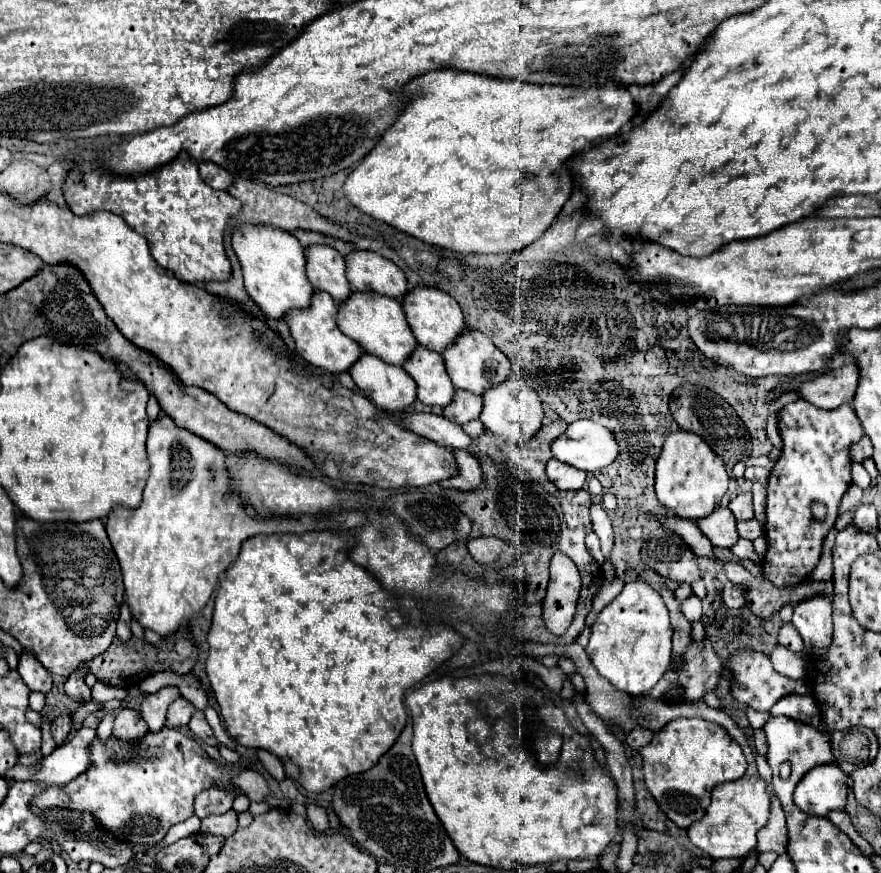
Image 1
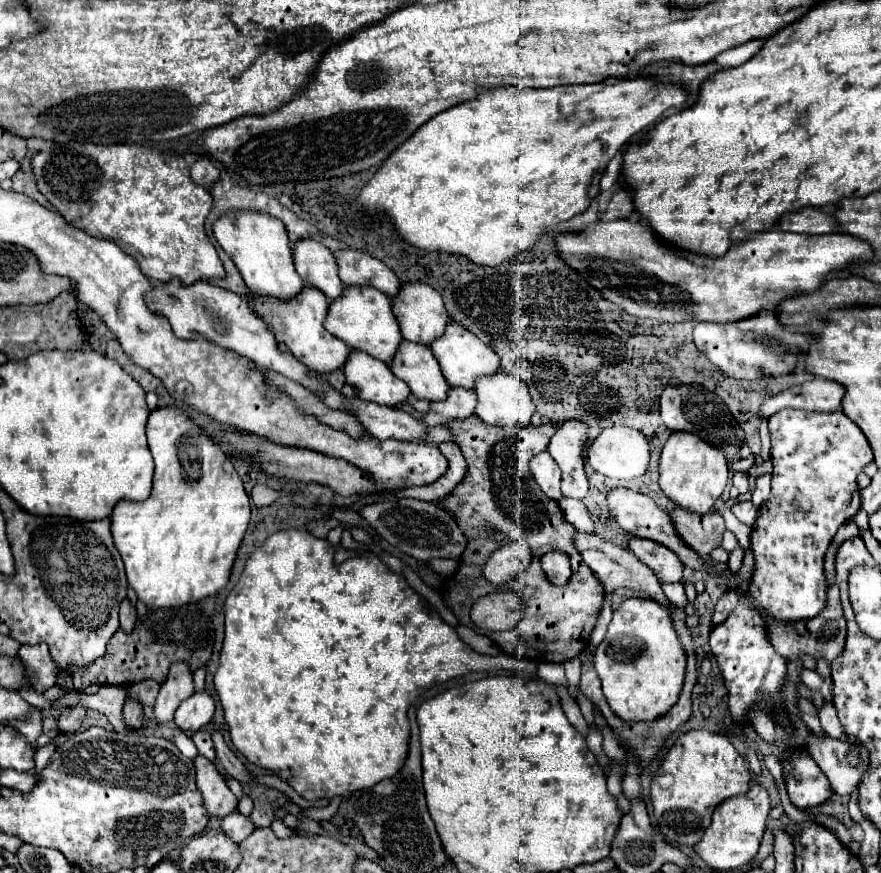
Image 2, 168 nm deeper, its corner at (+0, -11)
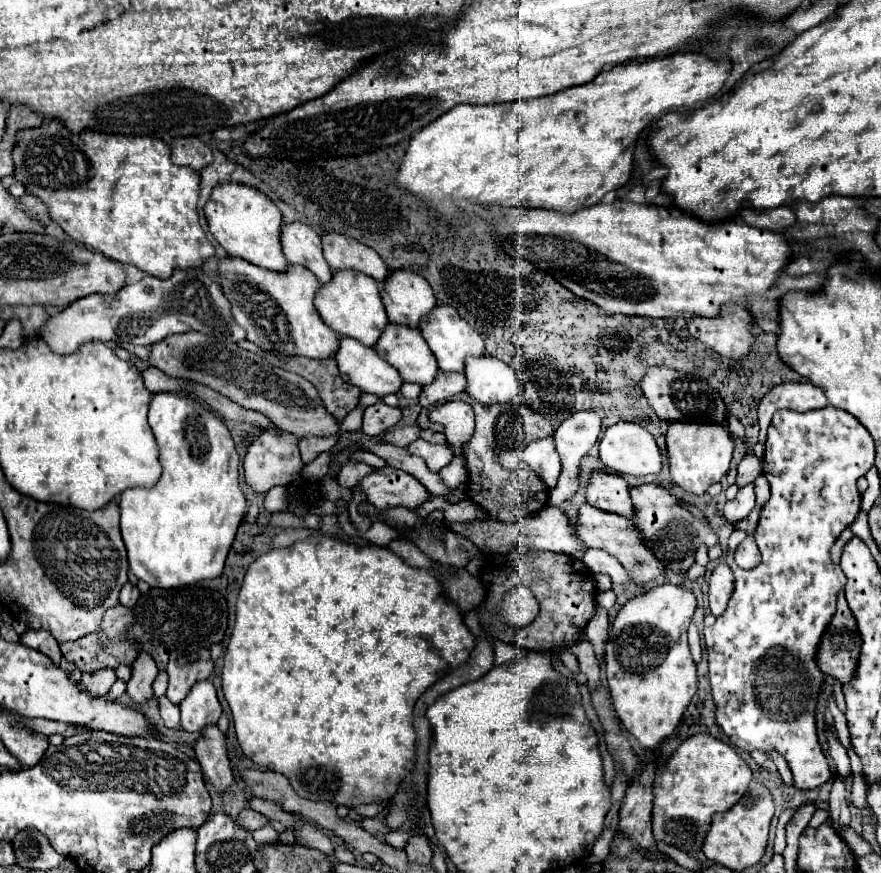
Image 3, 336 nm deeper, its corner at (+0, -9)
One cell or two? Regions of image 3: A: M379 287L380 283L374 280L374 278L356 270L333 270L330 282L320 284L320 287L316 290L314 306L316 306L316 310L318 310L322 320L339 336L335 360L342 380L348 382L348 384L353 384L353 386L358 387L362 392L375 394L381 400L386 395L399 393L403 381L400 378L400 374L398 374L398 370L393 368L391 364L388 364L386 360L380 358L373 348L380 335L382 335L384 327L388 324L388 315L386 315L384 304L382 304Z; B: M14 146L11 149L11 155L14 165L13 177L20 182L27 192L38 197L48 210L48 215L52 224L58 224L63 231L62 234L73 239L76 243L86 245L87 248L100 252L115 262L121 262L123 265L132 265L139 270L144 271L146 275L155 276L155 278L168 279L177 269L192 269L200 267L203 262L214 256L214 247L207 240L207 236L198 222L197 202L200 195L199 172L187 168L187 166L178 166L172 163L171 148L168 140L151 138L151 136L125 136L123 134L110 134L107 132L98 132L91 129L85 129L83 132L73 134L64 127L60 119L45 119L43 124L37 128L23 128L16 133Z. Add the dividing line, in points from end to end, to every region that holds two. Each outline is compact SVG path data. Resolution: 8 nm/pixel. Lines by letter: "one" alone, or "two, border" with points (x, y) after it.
A: two, border (339, 337), (341, 335), (353, 337), (372, 347)
B: one

